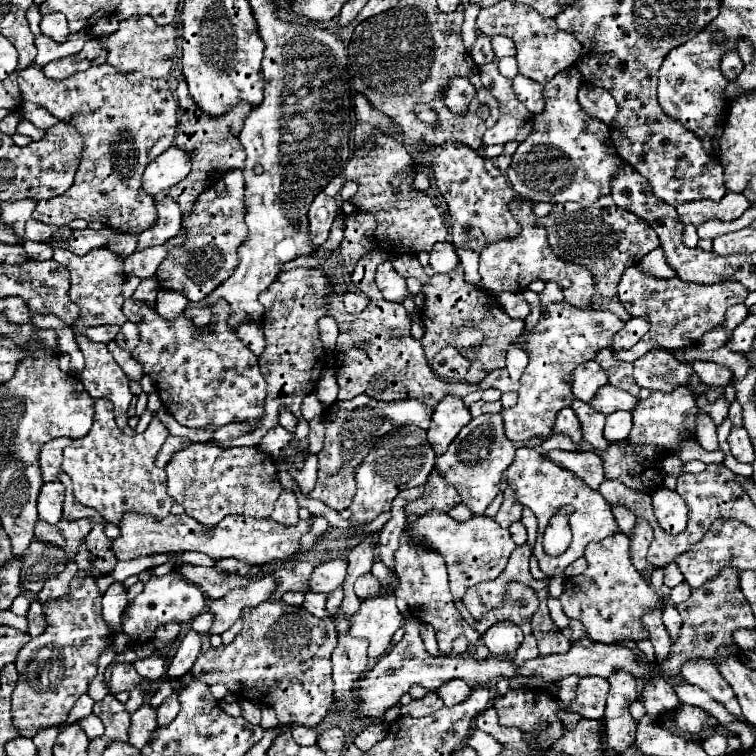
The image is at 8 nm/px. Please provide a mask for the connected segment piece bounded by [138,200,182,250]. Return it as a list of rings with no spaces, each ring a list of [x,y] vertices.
[[[164,200],[156,206],[158,210],[158,220],[146,228],[140,234],[140,242],[138,242],[138,250],[148,248],[148,246],[158,246],[164,244],[166,240],[170,240],[172,236],[176,236],[180,232],[180,224],[182,224],[182,214],[178,210],[178,204],[174,200]]]

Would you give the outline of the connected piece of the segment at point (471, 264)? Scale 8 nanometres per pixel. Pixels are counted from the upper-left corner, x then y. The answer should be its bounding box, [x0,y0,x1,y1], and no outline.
[458,250,486,290]

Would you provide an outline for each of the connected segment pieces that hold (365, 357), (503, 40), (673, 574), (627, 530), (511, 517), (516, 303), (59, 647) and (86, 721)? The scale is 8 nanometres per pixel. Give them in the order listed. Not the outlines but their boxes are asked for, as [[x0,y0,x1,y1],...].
[[324,250,518,406],[492,36,516,58],[664,564,684,588],[612,508,636,538],[496,486,522,528],[498,292,530,318],[12,572,114,738],[80,714,104,740]]

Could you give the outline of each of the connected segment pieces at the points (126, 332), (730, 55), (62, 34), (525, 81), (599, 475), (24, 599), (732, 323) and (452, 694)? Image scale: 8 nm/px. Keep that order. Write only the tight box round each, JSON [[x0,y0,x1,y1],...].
[[116,322,138,352],[720,50,744,80],[40,12,70,42],[512,74,544,114],[548,450,604,490],[10,594,30,616],[724,304,748,336],[438,680,474,706]]

